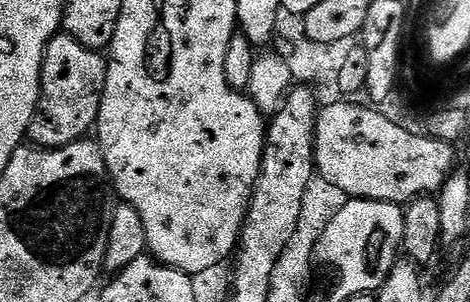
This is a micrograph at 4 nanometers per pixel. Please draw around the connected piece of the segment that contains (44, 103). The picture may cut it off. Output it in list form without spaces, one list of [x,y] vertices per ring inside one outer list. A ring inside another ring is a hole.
[[[64,34],[54,36],[53,41],[45,47],[41,67],[41,97],[29,127],[28,139],[39,148],[62,148],[76,140],[86,139],[97,122],[108,69],[106,57],[98,49],[83,46],[75,38]]]

